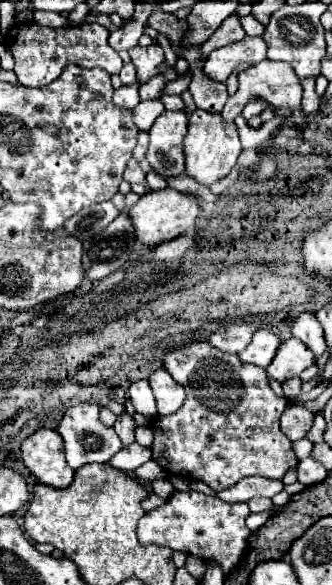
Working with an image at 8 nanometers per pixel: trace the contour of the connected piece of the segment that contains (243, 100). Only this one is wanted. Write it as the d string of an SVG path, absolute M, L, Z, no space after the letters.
M264 60L264 62L260 62L260 64L254 64L254 66L250 66L248 70L242 70L242 72L238 74L238 82L240 82L238 92L228 98L224 110L220 112L222 120L226 120L226 122L236 120L236 118L242 114L242 108L248 104L248 100L250 100L252 96L264 98L264 100L270 102L274 108L286 108L286 110L298 110L298 108L300 108L300 102L302 102L302 86L300 86L298 76L294 74L294 70L292 70L286 62Z

